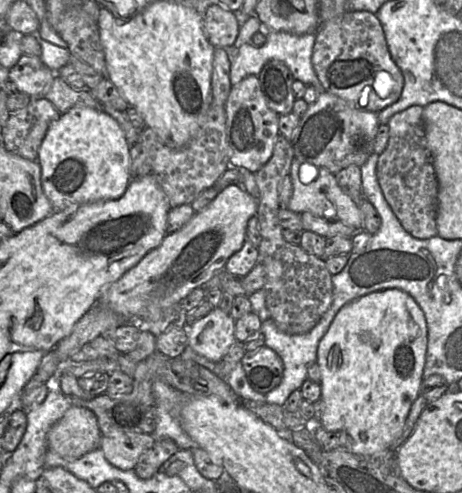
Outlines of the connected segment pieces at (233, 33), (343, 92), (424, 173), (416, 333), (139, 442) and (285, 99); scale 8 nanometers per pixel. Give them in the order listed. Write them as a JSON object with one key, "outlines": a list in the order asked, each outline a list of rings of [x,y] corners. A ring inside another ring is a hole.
{"outlines":[[[[213,3],[203,13],[203,28],[209,42],[224,49],[233,46],[239,33],[237,16],[218,3]]],[[[364,10],[346,11],[318,29],[312,65],[325,91],[364,111],[380,112],[399,99],[404,87],[403,74],[391,57],[379,19]],[[383,74],[389,74],[392,78],[390,93],[371,89],[374,88],[376,77]]],[[[410,106],[394,114],[388,121],[389,140],[385,150],[379,154],[376,174],[383,195],[403,228],[417,239],[428,239],[436,236],[436,216],[438,211],[438,180],[427,148],[425,129],[422,119],[423,107]]],[[[385,289],[361,296],[344,305],[337,313],[328,331],[321,338],[316,362],[321,371],[321,398],[324,402],[324,412],[320,423],[311,423],[312,427],[321,426],[327,431],[340,431],[346,435],[346,448],[353,453],[371,455],[383,450],[391,449],[403,433],[405,421],[410,408],[416,398],[420,395],[420,385],[423,380],[423,369],[427,351],[427,323],[425,315],[415,299],[408,293],[396,289]]],[[[130,432],[113,437],[102,436],[100,448],[113,466],[121,470],[134,470],[141,455],[154,443],[151,434]]],[[[279,60],[267,62],[258,75],[267,106],[279,115],[292,112],[296,100],[290,69]]]]}

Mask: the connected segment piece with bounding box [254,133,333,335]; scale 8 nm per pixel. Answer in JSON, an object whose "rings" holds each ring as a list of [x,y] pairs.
{"rings":[[[278,134],[272,156],[257,172],[255,180],[259,189],[257,217],[262,240],[258,246],[259,263],[265,269],[264,291],[266,306],[276,326],[287,334],[297,335],[310,331],[330,308],[333,301],[332,274],[325,259],[307,253],[300,245],[290,244],[283,238],[283,228],[278,221],[279,185],[290,174],[294,149],[292,143]]]}

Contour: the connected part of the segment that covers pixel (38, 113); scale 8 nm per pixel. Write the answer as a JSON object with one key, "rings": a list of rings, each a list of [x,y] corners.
{"rings":[[[33,98],[26,107],[11,112],[2,130],[5,149],[25,159],[37,160],[39,148],[50,124],[60,115],[46,98]]]}

